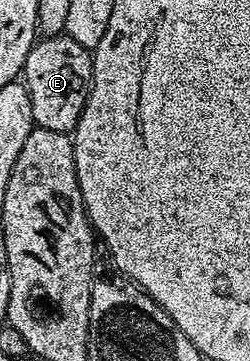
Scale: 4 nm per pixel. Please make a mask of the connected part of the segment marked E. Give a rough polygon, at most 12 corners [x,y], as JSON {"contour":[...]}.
{"contour":[[66,34],[36,41],[23,66],[36,125],[72,133],[92,51]]}

